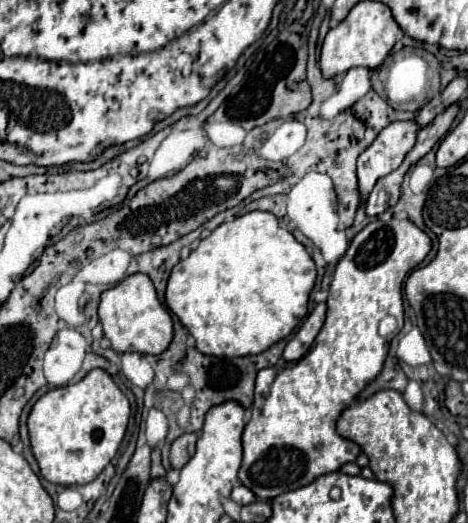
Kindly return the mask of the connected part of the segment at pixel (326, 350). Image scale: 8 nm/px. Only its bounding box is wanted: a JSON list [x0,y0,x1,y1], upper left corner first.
[239,221,431,499]

